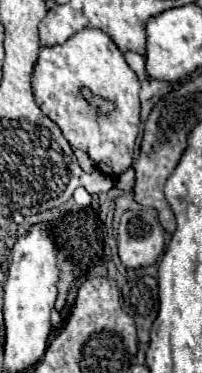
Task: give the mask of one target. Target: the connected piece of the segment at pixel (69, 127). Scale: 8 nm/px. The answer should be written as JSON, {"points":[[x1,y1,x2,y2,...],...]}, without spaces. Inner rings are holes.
{"points":[[83,29,63,45,41,47,31,85,37,105,61,127,71,147,85,151,97,169,111,179,127,171,139,133,139,79,127,65,123,53,103,31],[81,89,113,103,113,111,99,113,79,95]]}

